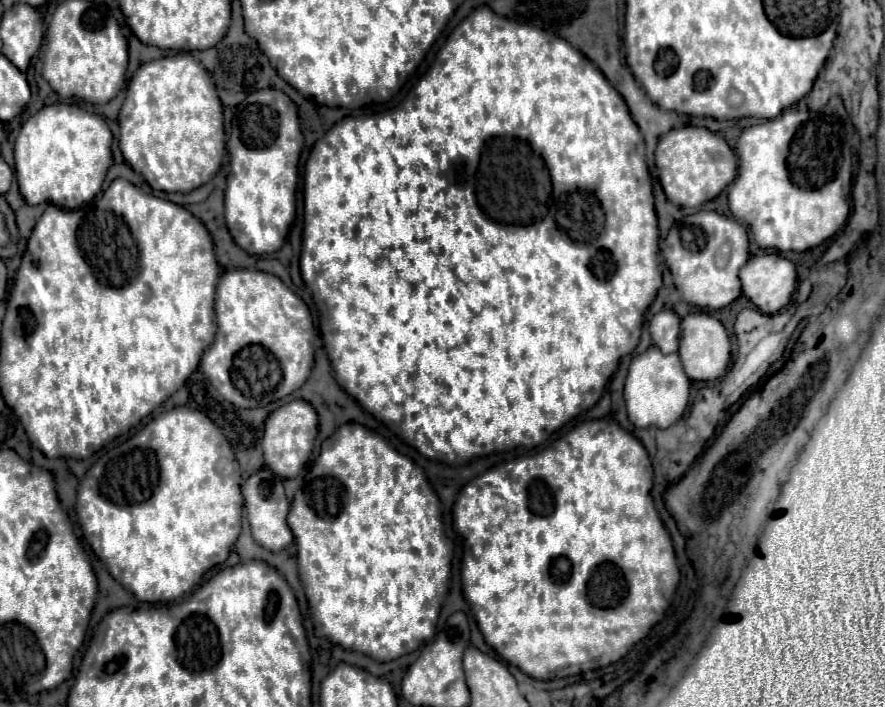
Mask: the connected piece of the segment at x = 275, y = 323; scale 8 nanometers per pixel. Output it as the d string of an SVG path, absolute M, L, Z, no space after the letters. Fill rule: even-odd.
M227 270L217 284L215 322L215 340L203 352L199 370L233 406L245 408L245 396L257 400L259 406L267 406L301 388L309 378L313 368L313 320L307 304L277 276L261 270Z

